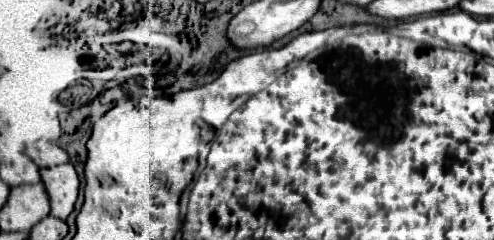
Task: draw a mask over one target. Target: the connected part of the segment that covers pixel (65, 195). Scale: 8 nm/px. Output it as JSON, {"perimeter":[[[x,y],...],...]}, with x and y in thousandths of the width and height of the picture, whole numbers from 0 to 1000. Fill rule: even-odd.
{"perimeter":[[[121,683],[105,700],[81,708],[89,800],[101,825],[101,900],[134,917],[138,892],[150,875],[150,842],[158,825],[162,750],[146,683]]]}

